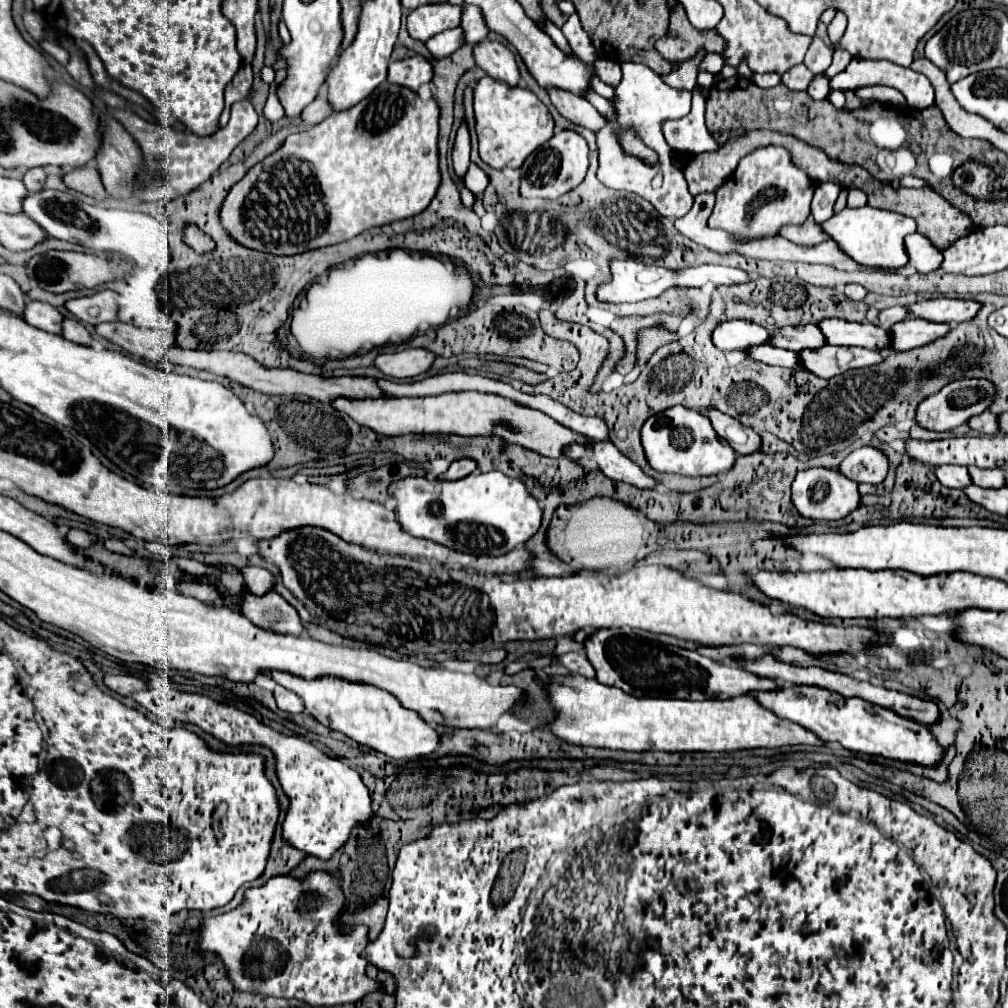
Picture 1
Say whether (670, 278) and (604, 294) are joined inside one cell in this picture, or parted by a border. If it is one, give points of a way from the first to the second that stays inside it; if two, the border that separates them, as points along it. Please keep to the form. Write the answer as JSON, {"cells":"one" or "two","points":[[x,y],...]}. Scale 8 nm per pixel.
{"cells":"one","points":[[647,291]]}

